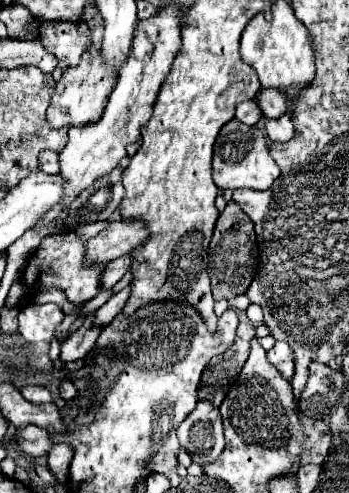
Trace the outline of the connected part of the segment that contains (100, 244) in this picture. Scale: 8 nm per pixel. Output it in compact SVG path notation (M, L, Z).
M116 221L86 243L86 257L90 257L90 261L110 263L116 257L130 253L142 241L146 241L146 229L138 225L138 221L128 223Z

